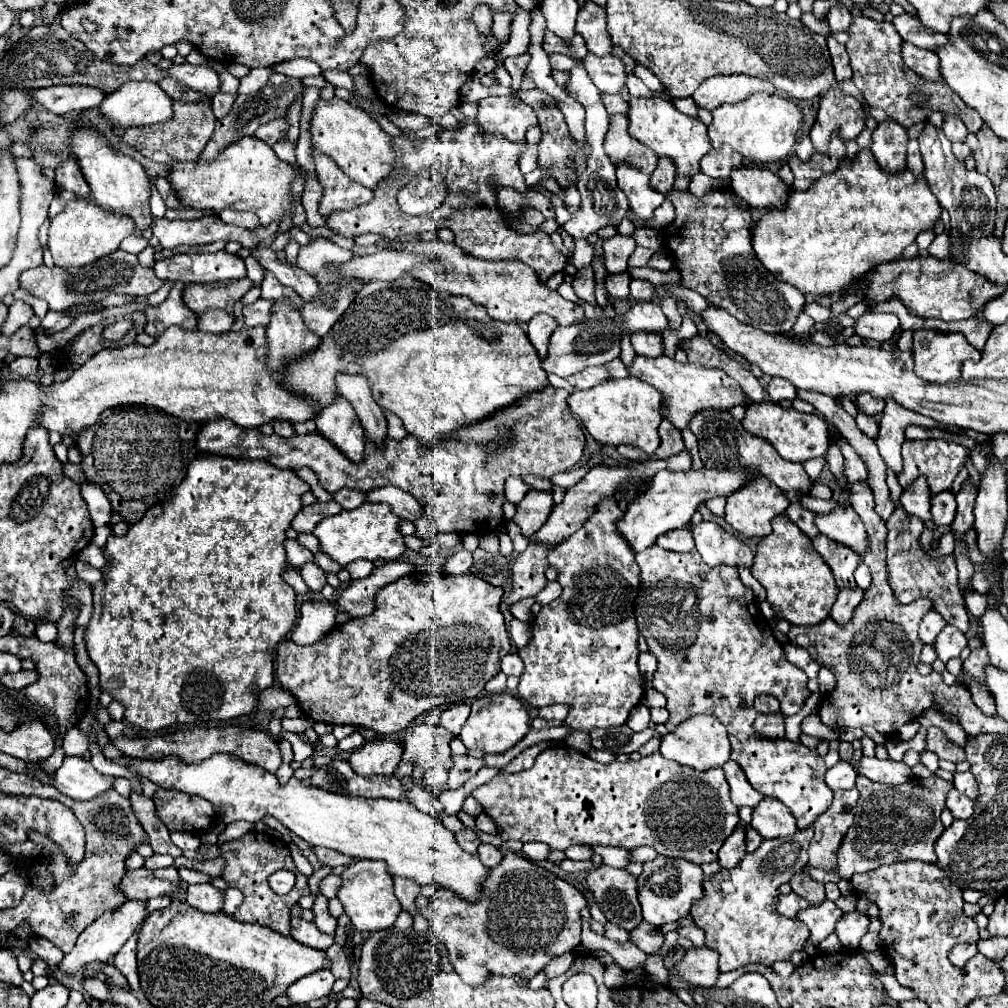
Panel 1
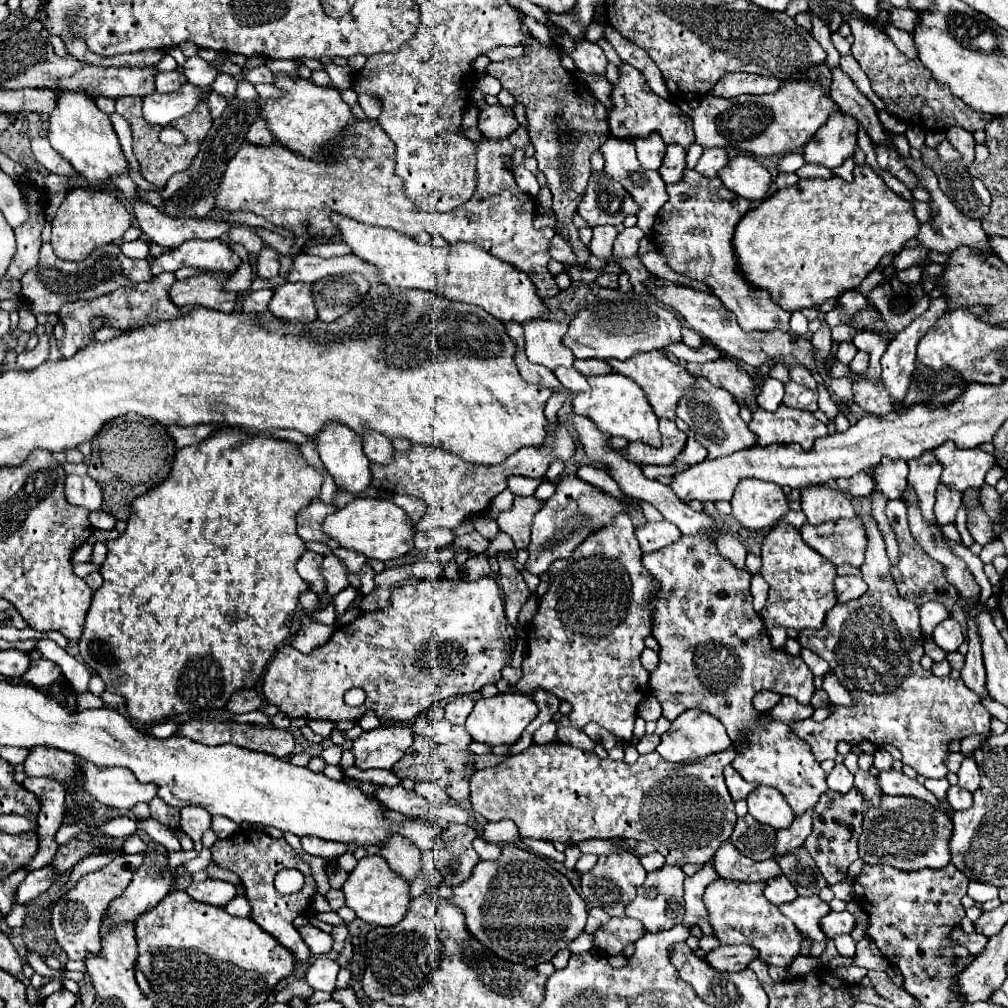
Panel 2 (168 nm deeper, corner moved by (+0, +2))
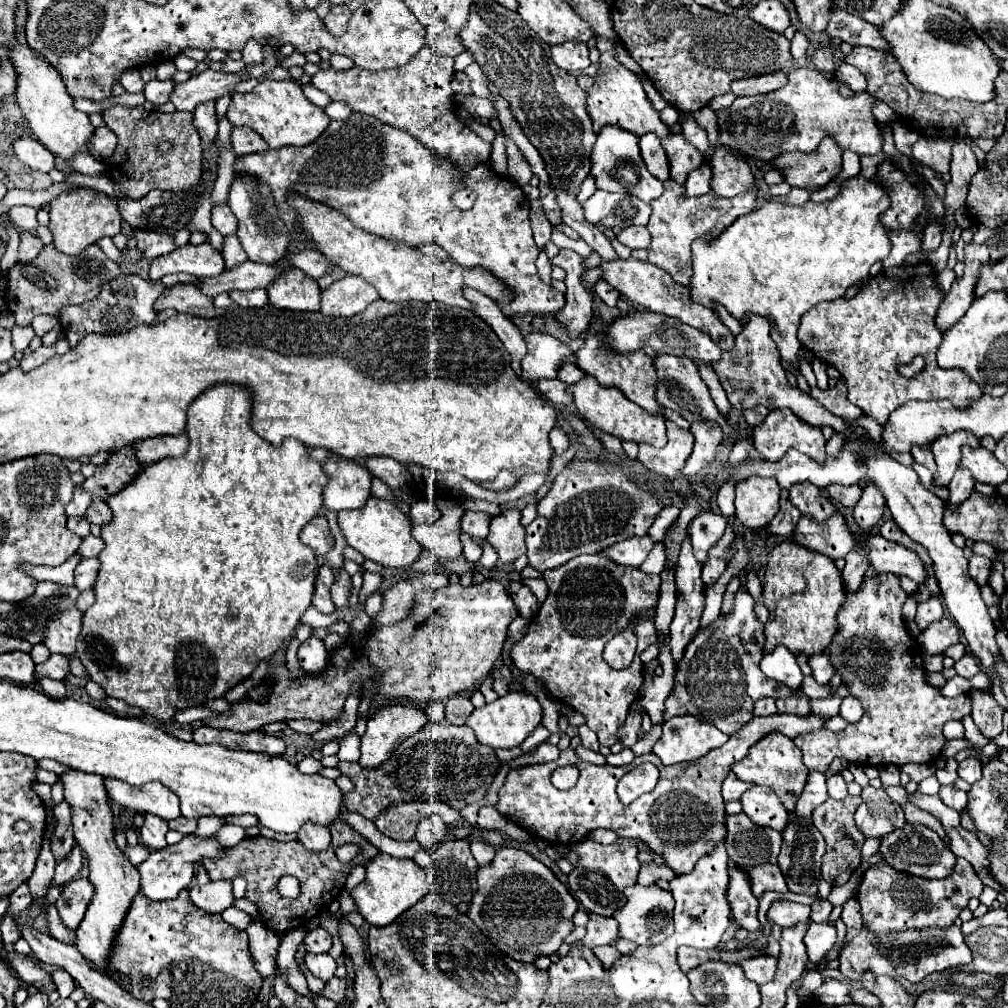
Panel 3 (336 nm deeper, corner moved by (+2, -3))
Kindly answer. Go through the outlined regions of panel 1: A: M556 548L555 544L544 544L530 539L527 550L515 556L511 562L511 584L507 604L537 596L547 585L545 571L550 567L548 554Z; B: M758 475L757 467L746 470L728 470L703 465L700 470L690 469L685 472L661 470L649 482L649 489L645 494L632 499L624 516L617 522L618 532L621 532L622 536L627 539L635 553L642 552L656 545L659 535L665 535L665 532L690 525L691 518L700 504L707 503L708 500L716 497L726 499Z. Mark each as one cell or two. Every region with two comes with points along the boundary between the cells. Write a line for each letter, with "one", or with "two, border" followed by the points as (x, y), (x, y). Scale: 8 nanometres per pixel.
A: one
B: one

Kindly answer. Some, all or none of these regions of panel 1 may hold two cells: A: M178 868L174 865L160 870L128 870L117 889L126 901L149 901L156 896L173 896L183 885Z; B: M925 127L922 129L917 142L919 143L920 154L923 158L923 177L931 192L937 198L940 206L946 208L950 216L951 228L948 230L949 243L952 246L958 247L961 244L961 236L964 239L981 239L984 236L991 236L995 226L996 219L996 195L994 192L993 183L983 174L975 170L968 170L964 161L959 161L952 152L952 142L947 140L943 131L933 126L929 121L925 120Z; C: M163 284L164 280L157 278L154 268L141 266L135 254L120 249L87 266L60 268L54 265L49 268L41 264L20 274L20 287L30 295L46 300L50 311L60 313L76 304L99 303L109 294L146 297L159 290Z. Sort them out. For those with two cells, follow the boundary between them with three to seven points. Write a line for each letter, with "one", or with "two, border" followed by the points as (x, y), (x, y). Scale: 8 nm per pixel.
A: one
B: one
C: one

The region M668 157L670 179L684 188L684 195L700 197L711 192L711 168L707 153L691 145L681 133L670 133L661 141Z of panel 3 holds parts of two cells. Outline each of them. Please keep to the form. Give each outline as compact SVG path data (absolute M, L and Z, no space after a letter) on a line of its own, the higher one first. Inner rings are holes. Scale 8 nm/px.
M670 133L661 141L668 157L670 179L684 186L691 171L707 162L707 153L691 145L681 133Z
M708 162L703 163L698 169L691 171L691 174L685 180L684 195L688 197L700 197L700 195L706 195L711 192L711 168L708 166Z

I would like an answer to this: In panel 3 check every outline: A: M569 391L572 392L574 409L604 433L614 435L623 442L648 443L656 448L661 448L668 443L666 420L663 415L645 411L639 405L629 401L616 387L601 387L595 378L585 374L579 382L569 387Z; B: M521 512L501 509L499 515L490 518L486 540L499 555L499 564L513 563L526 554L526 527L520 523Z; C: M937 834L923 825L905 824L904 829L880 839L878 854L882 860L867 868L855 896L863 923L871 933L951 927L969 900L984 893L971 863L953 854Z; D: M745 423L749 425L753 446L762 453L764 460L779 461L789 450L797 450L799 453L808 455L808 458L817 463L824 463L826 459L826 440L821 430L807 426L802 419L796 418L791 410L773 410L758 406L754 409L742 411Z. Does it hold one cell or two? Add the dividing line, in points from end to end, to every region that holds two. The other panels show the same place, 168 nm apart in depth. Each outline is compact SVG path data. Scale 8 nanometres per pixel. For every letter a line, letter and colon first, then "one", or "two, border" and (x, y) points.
A: one
B: one
C: two, border (957, 857), (952, 873), (944, 878), (917, 876), (898, 870), (884, 860), (881, 860)
D: two, border (770, 411), (764, 417), (761, 424), (750, 430)

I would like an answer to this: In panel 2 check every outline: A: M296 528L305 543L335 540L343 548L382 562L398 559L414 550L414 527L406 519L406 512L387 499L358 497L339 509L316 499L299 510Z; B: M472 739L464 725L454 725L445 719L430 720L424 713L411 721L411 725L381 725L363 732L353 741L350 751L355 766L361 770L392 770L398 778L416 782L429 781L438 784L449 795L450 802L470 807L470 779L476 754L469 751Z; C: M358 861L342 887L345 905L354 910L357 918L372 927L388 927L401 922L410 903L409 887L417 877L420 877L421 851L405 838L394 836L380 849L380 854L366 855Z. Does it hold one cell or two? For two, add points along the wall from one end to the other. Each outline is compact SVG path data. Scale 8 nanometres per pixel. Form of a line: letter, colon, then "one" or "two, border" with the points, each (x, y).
A: two, border (338, 509), (330, 513), (321, 522), (322, 531), (331, 539)
B: two, border (411, 725), (413, 741), (392, 766), (392, 769)
C: two, border (379, 855), (388, 863), (388, 867), (409, 885)

